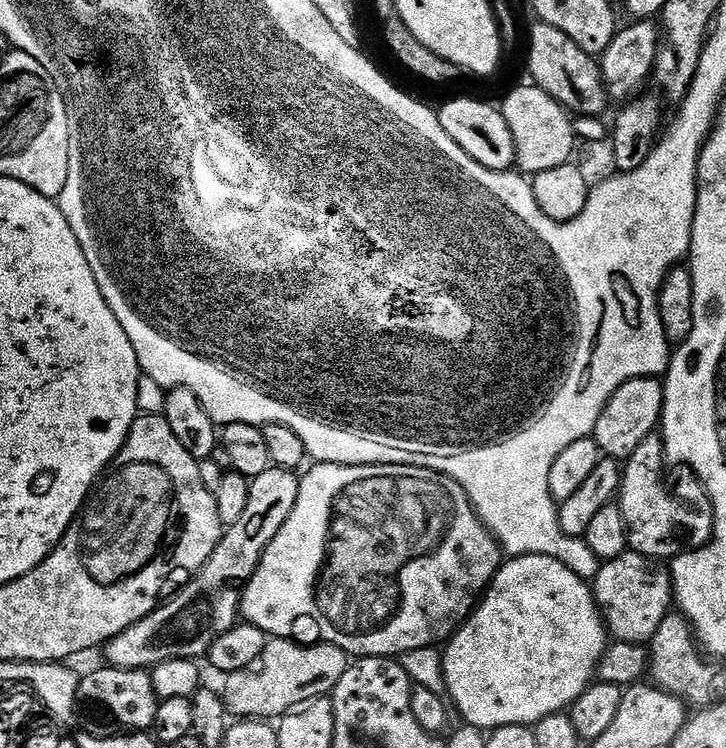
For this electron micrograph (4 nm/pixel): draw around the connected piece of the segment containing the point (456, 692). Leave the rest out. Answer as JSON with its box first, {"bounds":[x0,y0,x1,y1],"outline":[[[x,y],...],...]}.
{"bounds":[442,556,610,730],"outline":[[[517,556],[501,563],[500,571],[488,585],[472,615],[456,629],[454,635],[447,641],[442,652],[447,695],[450,699],[452,698],[451,703],[460,713],[465,725],[472,725],[481,730],[495,730],[507,724],[534,726],[542,718],[555,716],[571,709],[572,703],[587,690],[589,684],[593,683],[600,667],[600,660],[604,657],[604,649],[609,643],[610,633],[605,625],[604,617],[600,614],[600,608],[596,605],[596,598],[589,581],[578,578],[574,570],[570,570],[562,562],[549,556]]]}

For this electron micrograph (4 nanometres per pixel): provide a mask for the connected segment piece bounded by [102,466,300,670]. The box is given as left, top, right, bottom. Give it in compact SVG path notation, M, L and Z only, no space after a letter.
M271 467L266 474L258 474L250 480L250 499L238 522L227 525L214 554L192 580L172 601L161 603L146 618L130 626L122 634L103 645L102 653L114 668L143 668L151 670L157 664L171 660L199 661L207 657L212 643L238 624L240 593L249 578L256 573L266 546L282 530L294 502L298 502L300 476L295 471Z

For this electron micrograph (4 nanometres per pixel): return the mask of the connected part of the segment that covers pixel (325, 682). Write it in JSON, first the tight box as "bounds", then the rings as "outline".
{"bounds":[222,638,350,722],"outline":[[[272,638],[267,641],[265,648],[254,662],[232,672],[224,680],[222,687],[222,699],[224,707],[228,709],[233,717],[245,720],[263,720],[265,722],[275,721],[277,718],[287,716],[297,706],[307,705],[309,702],[327,697],[335,688],[336,683],[342,678],[347,670],[350,657],[338,646],[315,642],[307,648],[304,644],[295,644],[292,638]]]}

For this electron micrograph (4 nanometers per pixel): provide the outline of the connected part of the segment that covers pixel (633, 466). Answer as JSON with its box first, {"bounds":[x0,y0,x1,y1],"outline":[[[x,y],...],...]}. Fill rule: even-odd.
{"bounds":[618,434,688,558],"outline":[[[656,434],[647,436],[642,446],[638,446],[638,450],[634,450],[634,454],[623,465],[618,493],[624,525],[628,528],[629,549],[653,558],[671,557],[677,551],[672,535],[688,520],[687,506],[682,501],[675,500],[664,485],[664,464],[666,465],[666,457],[663,439]]]}

